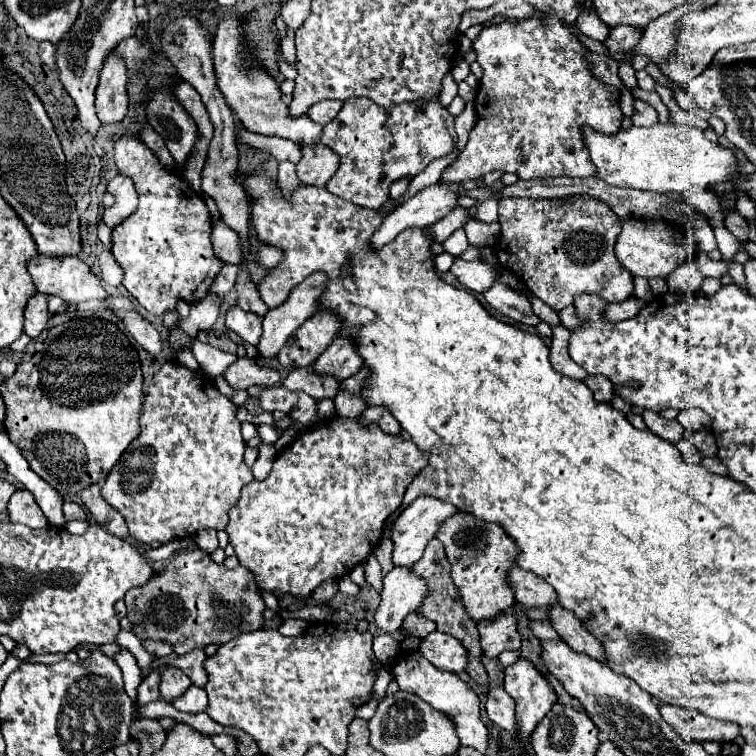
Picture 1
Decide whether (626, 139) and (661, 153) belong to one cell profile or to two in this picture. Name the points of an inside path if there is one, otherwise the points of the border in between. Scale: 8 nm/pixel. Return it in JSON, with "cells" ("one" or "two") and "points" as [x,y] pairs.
{"cells":"one","points":[[644,147]]}

